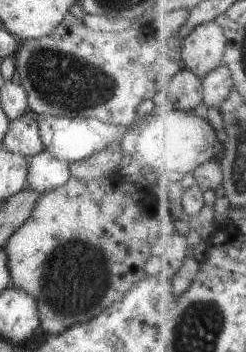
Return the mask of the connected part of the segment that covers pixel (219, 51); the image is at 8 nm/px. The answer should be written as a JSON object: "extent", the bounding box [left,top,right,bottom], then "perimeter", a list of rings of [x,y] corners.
{"extent":[182,20,230,80],"perimeter":[[[217,20],[197,27],[185,38],[182,50],[185,67],[205,80],[215,69],[225,65],[230,44],[226,29],[218,25]]]}

